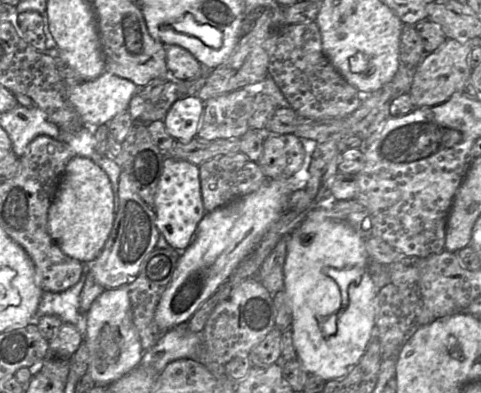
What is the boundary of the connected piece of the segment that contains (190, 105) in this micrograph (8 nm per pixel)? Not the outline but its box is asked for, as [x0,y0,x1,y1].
[163,96,204,142]

